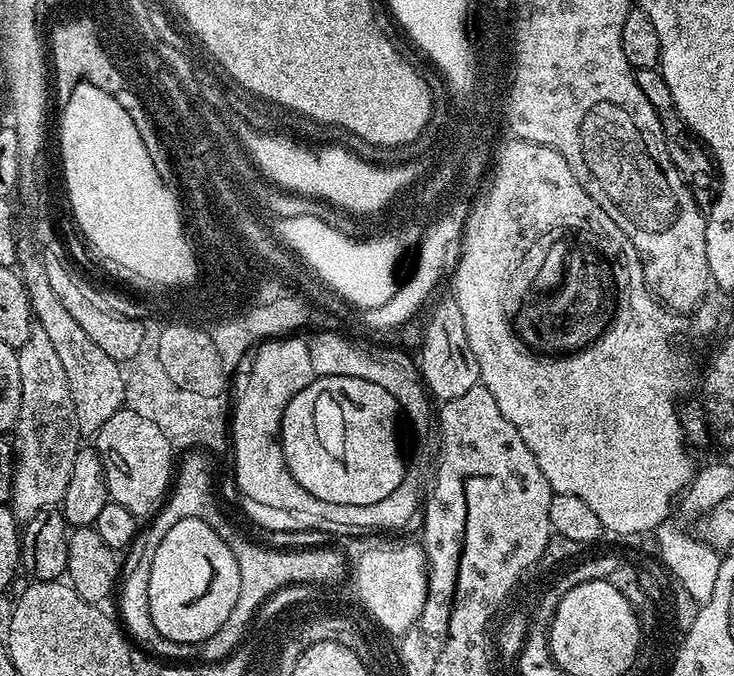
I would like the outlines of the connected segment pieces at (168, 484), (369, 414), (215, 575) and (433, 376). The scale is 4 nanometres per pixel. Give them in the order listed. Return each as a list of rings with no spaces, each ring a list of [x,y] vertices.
[[[119,408],[111,418],[94,433],[94,447],[102,462],[106,486],[111,503],[126,506],[137,518],[151,518],[160,511],[174,483],[174,445],[147,418],[134,410]]]
[[[316,376],[310,382],[310,386],[298,390],[298,394],[294,394],[294,398],[290,398],[290,402],[282,414],[280,445],[284,461],[294,478],[294,482],[298,482],[298,486],[302,486],[302,490],[314,494],[314,498],[322,498],[322,502],[338,502],[342,506],[370,506],[374,502],[382,502],[382,498],[386,498],[388,492],[398,490],[398,482],[402,482],[404,477],[406,456],[400,453],[400,420],[402,424],[401,401],[396,400],[394,394],[390,394],[390,390],[378,386],[378,382],[370,382],[366,378]]]
[[[182,518],[166,530],[158,550],[154,550],[154,562],[150,562],[150,618],[154,618],[154,630],[172,642],[199,646],[220,629],[222,622],[230,618],[234,602],[238,602],[238,586],[242,578],[238,574],[238,558],[222,542],[222,538],[204,520]]]
[[[445,296],[436,303],[428,322],[423,325],[422,345],[418,350],[420,358],[420,373],[424,386],[429,393],[440,402],[450,398],[458,398],[466,394],[479,383],[480,371],[478,360],[470,350],[469,339],[466,338],[465,323],[458,304],[451,296]]]

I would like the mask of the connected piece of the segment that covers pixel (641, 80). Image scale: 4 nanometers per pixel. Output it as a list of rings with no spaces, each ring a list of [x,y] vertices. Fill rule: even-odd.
[[[659,67],[635,69],[638,90],[646,94],[650,106],[658,114],[662,122],[662,130],[666,138],[666,150],[674,162],[674,166],[682,174],[694,202],[702,210],[710,210],[716,201],[718,191],[718,169],[703,143],[691,131],[686,130],[684,119],[678,114],[674,106],[674,94],[670,94],[670,86],[666,86],[666,78],[662,78]]]

